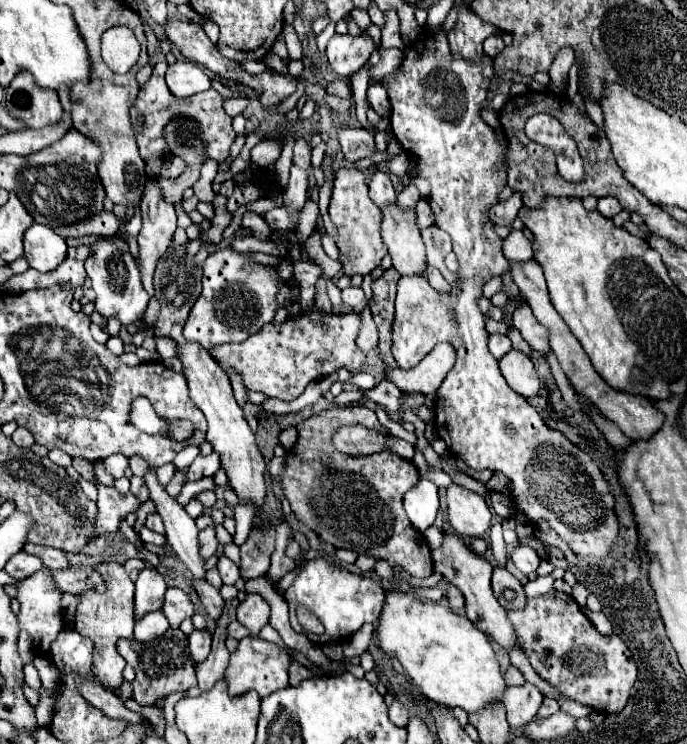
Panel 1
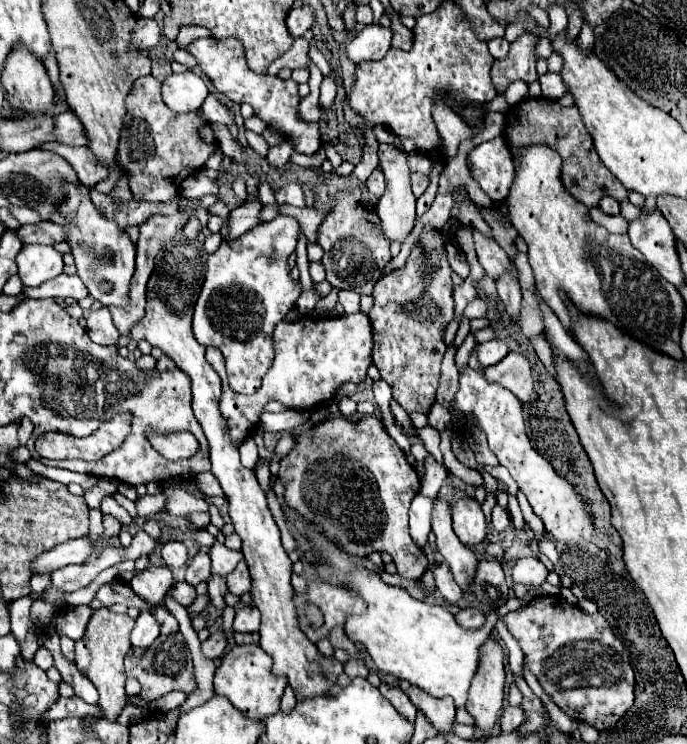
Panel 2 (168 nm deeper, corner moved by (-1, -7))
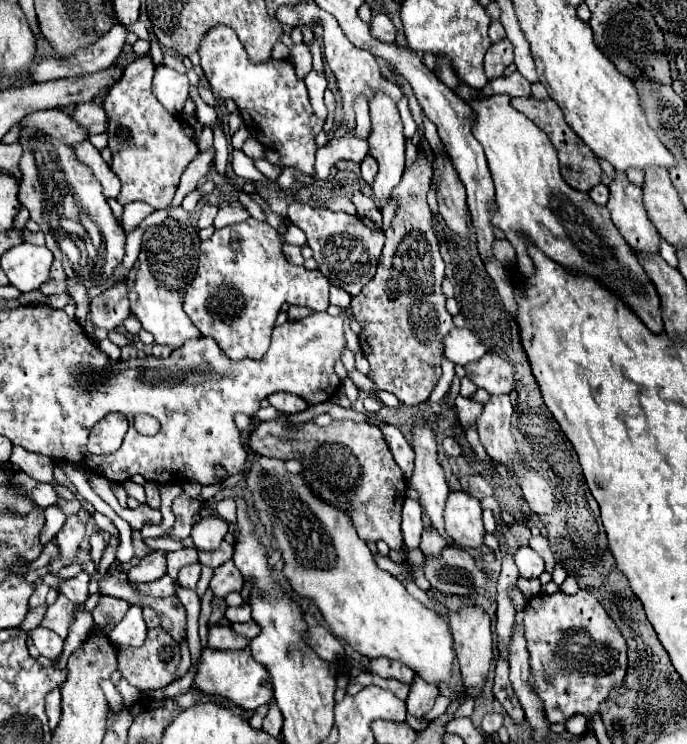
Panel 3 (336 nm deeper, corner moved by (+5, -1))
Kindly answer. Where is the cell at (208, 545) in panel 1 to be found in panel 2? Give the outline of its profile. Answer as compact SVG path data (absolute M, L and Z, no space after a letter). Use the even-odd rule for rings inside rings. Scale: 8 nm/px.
M197 552L193 556L193 560L187 566L187 574L185 574L185 582L189 582L191 586L197 586L199 582L205 582L211 576L211 562L207 552Z

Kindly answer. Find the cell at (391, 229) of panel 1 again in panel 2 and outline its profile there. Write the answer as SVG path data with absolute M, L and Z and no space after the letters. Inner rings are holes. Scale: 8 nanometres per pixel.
M381 144L379 146L379 166L385 174L385 194L379 198L377 204L377 214L381 218L381 226L385 230L385 236L389 240L399 240L403 242L411 228L413 228L413 220L415 220L415 196L411 192L411 182L409 182L409 164L407 164L407 152L399 150L395 144Z

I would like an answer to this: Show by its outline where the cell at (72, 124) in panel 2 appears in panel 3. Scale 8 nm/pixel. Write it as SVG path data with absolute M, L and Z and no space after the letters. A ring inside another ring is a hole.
M87 102L87 104L77 104L71 112L71 118L87 130L87 136L93 134L103 134L107 130L107 116L105 110Z

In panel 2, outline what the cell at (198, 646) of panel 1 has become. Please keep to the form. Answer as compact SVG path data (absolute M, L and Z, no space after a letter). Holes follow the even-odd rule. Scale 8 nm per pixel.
M215 632L215 634L211 634L211 636L201 644L201 650L203 650L203 654L205 654L207 658L215 660L215 658L221 658L221 656L225 654L227 644L229 644L229 642L227 642L225 632Z

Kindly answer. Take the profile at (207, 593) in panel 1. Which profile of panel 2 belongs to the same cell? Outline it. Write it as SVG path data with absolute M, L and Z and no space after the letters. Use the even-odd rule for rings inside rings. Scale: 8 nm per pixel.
M177 582L177 584L169 590L169 596L171 596L173 600L177 600L181 606L189 606L189 604L193 604L193 600L195 600L195 588L189 586L187 582Z

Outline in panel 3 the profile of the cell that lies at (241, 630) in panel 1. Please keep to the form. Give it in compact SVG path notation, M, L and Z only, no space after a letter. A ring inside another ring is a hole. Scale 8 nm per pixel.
M251 620L251 622L247 622L247 624L233 624L231 626L237 634L241 634L243 638L247 638L247 640L253 640L255 636L259 636L259 632L261 632L261 628Z

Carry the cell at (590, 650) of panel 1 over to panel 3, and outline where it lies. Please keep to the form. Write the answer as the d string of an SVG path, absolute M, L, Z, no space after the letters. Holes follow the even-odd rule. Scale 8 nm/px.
M579 590L573 596L567 596L563 592L541 592L529 598L525 606L525 640L531 654L531 684L539 698L545 702L545 714L551 722L567 722L575 714L583 714L589 720L599 712L599 706L603 704L603 700L607 700L611 690L619 688L619 684L623 684L625 680L627 644L605 608L593 594L585 590Z

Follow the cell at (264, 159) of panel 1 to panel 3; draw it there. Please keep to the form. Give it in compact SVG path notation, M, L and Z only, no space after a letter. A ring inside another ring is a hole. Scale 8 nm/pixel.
M191 86L191 98L197 102L197 122L201 124L201 126L209 126L211 130L215 128L215 122L217 122L217 112L215 112L215 108L211 108L211 106L207 106L201 98L199 98L199 94L197 94L197 90Z

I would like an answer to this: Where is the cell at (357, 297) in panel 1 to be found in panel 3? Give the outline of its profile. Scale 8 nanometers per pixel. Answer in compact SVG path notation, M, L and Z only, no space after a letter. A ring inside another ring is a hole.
M331 286L331 304L339 306L339 308L349 308L351 304L351 296L343 290L343 288L337 288L337 286Z

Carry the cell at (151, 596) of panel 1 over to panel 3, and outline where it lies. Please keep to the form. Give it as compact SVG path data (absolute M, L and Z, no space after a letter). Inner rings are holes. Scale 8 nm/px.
M151 552L149 556L141 558L139 564L133 566L133 568L127 572L127 578L129 578L131 582L145 584L145 582L159 580L161 576L165 576L165 572L167 572L165 554L163 554L163 552Z

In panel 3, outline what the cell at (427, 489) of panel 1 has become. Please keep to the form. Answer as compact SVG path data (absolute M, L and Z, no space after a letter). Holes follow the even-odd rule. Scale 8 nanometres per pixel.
M407 498L403 504L403 538L405 538L405 546L411 548L419 548L419 540L421 540L421 532L423 532L423 524L421 524L421 516L423 510L419 506L419 502L415 502L413 498Z

